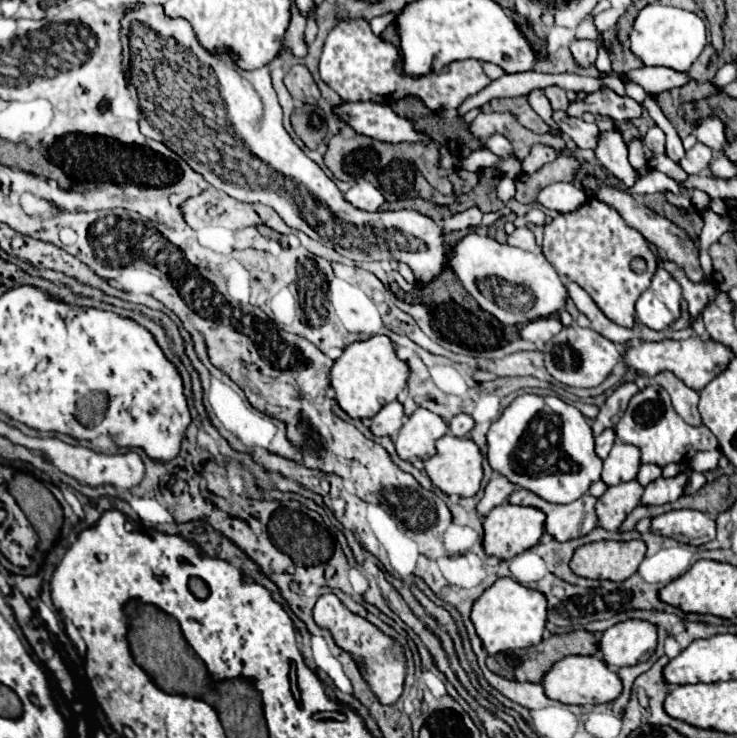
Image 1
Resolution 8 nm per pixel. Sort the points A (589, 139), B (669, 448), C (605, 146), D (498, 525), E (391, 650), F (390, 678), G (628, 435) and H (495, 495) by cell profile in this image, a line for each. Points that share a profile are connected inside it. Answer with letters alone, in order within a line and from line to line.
A
B G
C
D
E F
H

